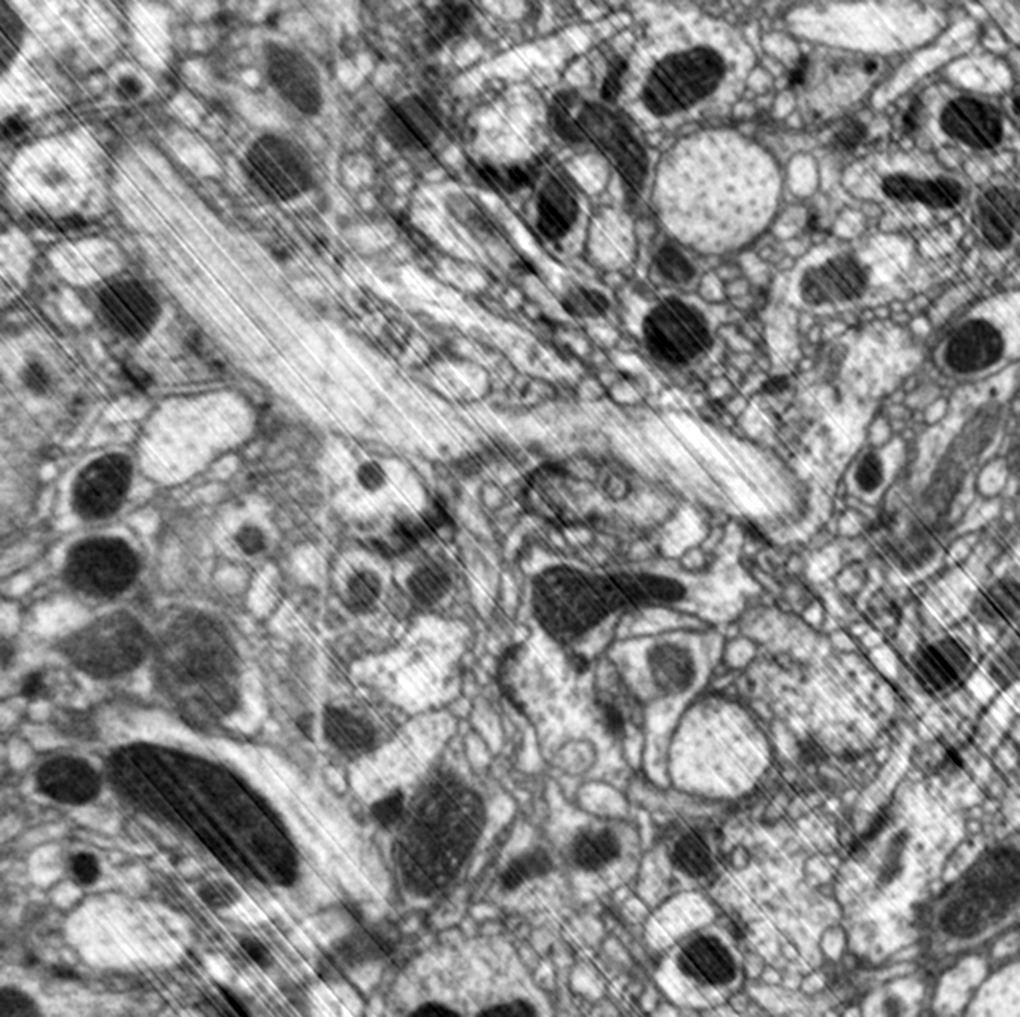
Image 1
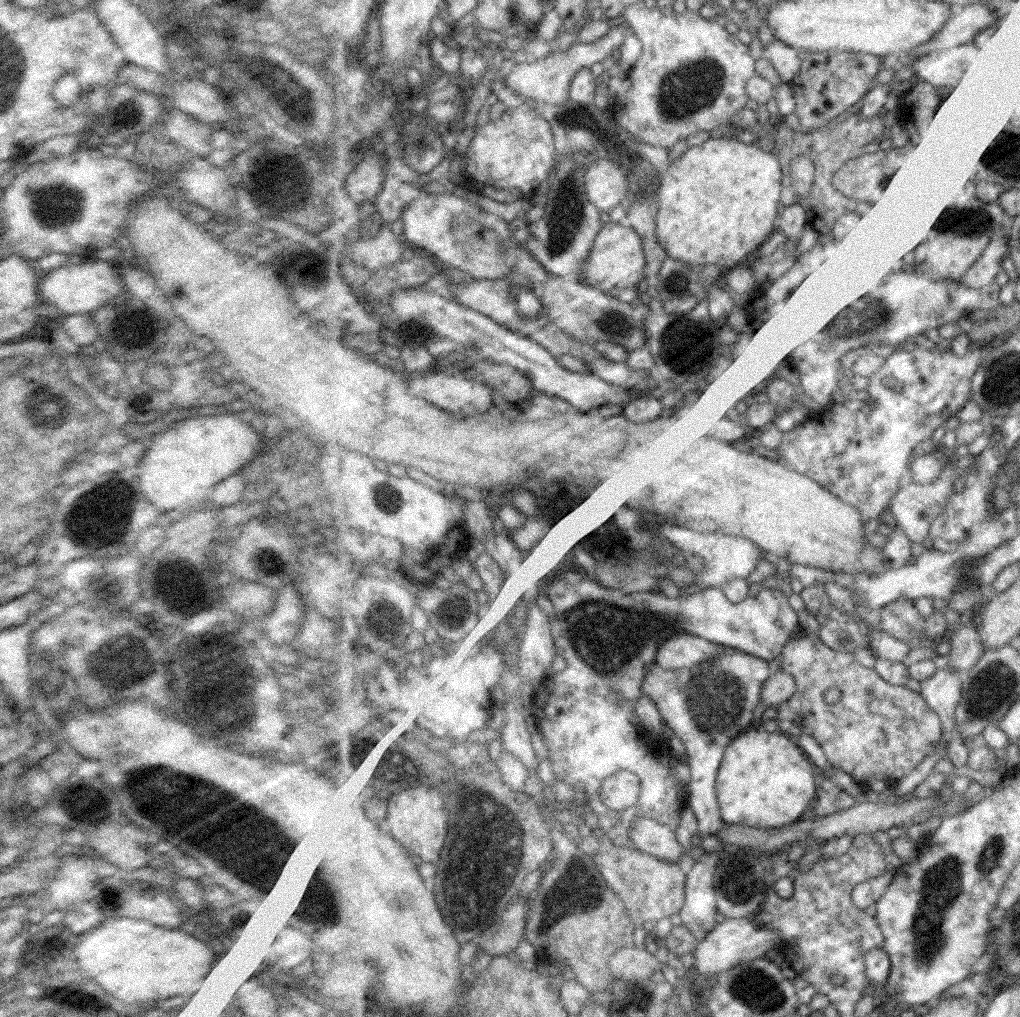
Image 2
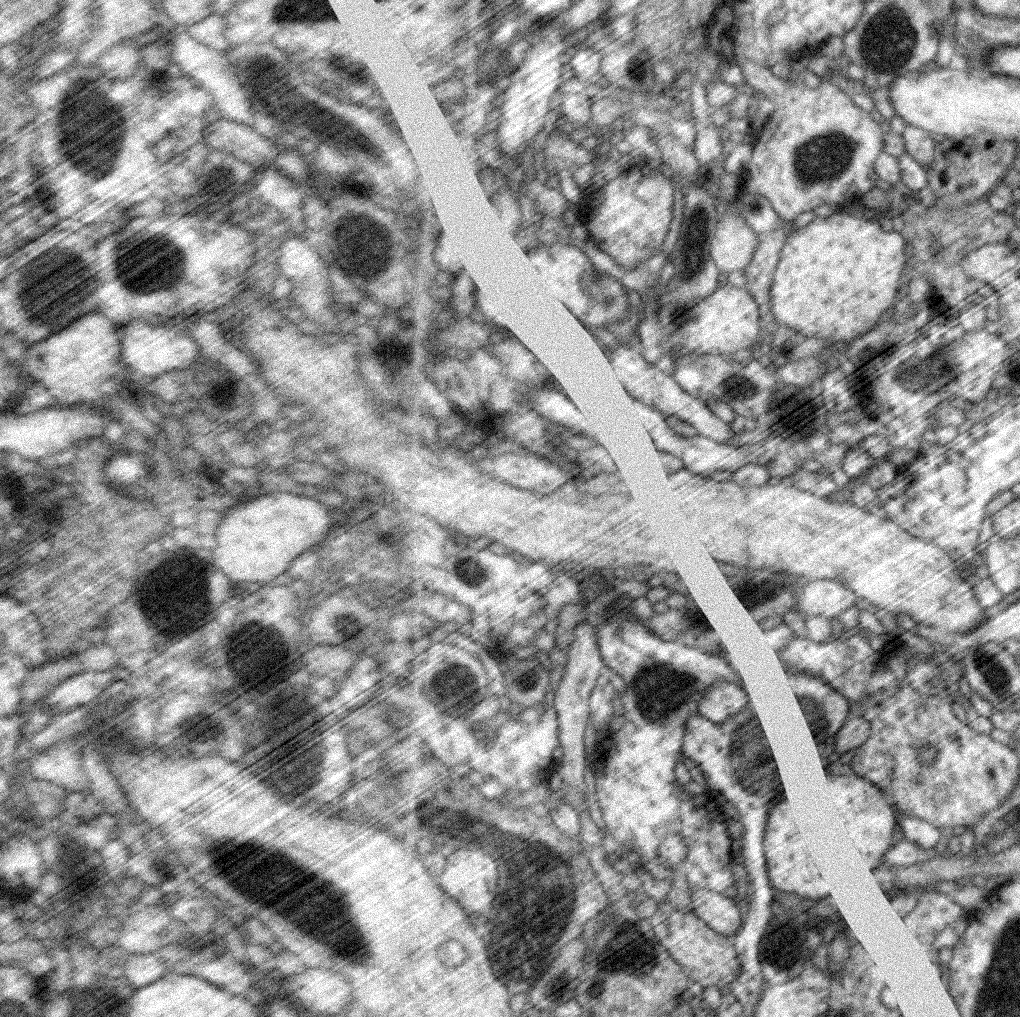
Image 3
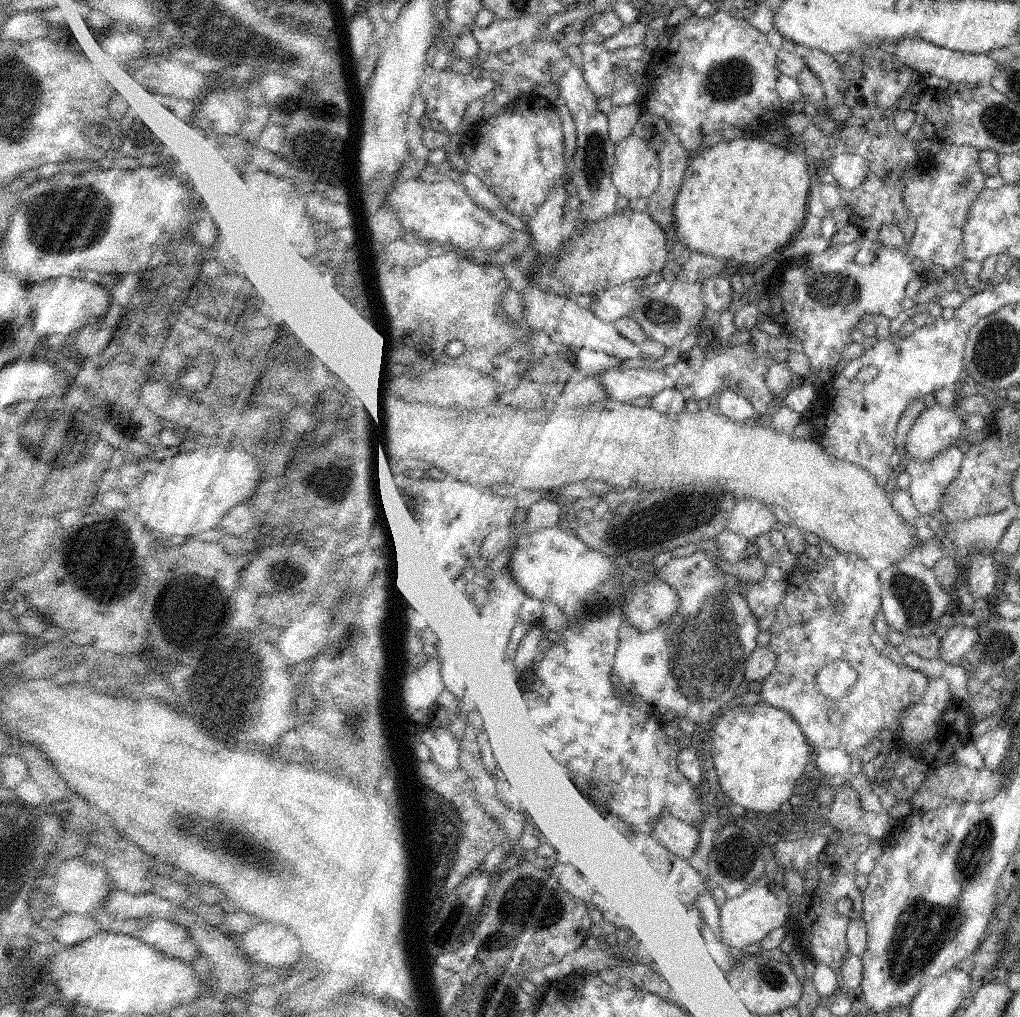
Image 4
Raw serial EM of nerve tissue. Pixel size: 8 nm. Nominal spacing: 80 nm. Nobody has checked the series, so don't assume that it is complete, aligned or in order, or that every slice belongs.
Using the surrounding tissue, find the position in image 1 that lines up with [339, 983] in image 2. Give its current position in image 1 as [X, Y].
[292, 942]

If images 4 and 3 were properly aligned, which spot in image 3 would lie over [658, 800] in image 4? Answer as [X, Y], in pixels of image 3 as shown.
[712, 884]

